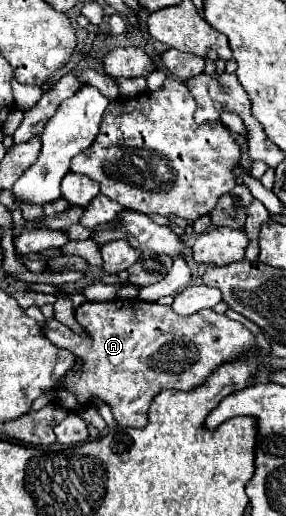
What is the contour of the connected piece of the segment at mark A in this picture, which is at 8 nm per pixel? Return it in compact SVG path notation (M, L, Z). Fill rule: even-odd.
M114 299L106 303L94 303L86 301L76 309L76 321L86 329L90 339L82 339L76 333L72 333L66 325L62 325L56 319L46 321L46 337L62 347L72 351L76 357L84 359L84 367L78 373L68 373L56 389L50 393L54 395L56 403L64 407L66 411L78 413L82 407L86 407L86 401L90 397L100 397L104 403L110 405L114 417L118 419L120 427L144 427L148 423L148 407L154 399L154 395L162 389L182 389L190 391L198 383L204 383L206 377L222 363L234 361L234 359L248 359L258 357L262 361L258 345L254 335L238 321L232 321L226 315L218 315L212 309L202 309L194 315L182 317L174 313L170 305L160 303L148 303L142 299Z

